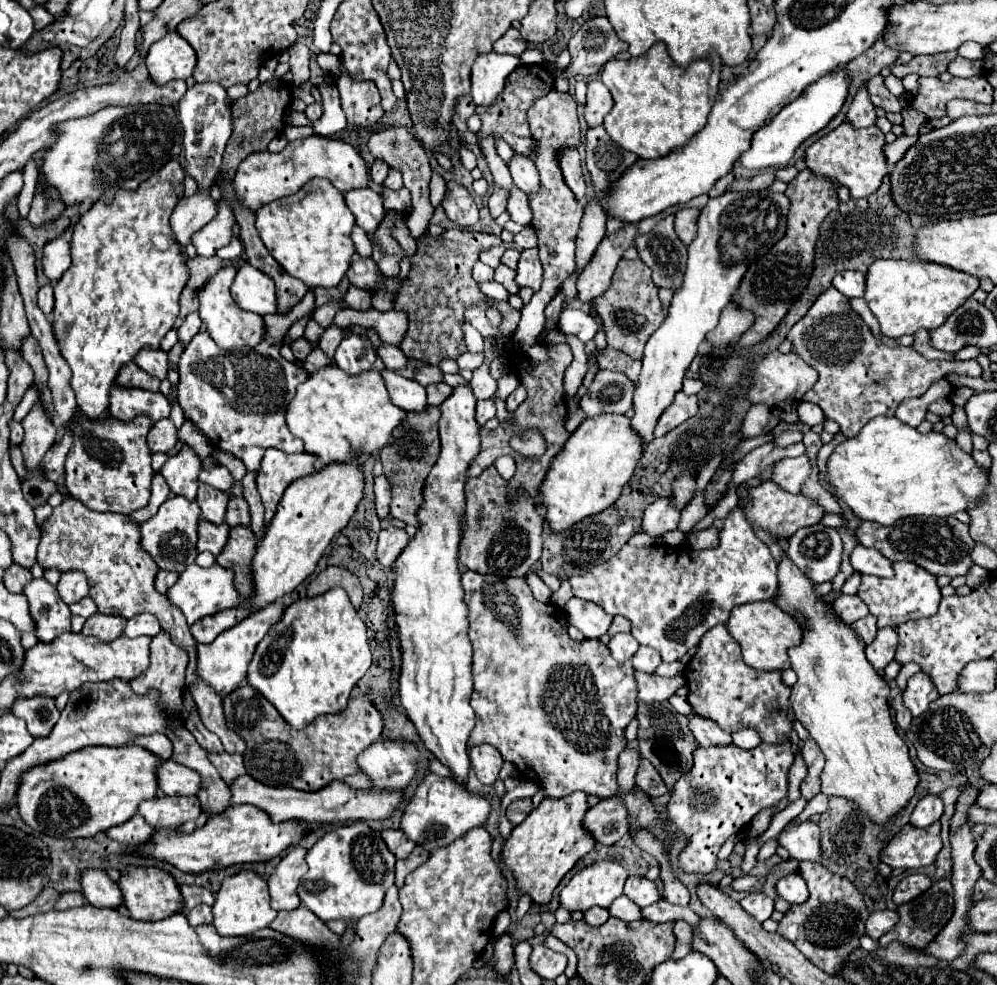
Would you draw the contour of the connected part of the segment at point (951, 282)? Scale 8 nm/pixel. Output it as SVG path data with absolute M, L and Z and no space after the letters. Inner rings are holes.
M877 259L867 271L865 301L873 315L879 319L883 335L901 337L915 335L919 329L937 329L957 309L961 301L973 295L977 287L977 277L963 271L955 271L953 267L927 261Z

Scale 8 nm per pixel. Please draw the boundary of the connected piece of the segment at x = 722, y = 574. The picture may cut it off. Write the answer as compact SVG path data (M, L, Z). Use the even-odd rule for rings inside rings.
M735 507L725 519L719 533L719 545L713 549L695 551L687 545L669 547L669 545L649 545L649 547L631 547L625 545L609 561L593 567L583 575L569 579L573 595L601 605L611 615L623 615L631 621L631 633L641 645L649 645L661 653L663 661L681 659L691 647L699 643L705 631L713 625L727 623L729 613L735 605L771 599L777 589L777 561L773 559L769 547L755 537L749 521L741 507Z

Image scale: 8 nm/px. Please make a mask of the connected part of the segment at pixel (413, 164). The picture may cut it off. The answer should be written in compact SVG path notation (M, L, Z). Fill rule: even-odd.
M397 125L397 127L389 127L389 129L383 129L379 133L375 133L371 137L371 143L369 143L369 151L375 159L383 159L387 161L393 169L399 169L401 175L403 175L403 183L405 187L411 191L411 199L413 199L413 209L407 217L407 227L411 231L413 237L417 235L423 235L427 233L427 225L429 225L429 219L433 215L433 205L429 203L429 181L431 181L431 165L429 165L429 155L427 151L419 145L419 141L409 133L407 127L403 125Z

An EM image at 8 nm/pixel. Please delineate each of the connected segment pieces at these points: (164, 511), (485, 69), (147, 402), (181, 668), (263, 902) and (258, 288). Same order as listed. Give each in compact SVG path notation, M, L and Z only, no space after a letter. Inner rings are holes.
M175 495L167 499L155 517L145 521L141 525L141 547L149 551L149 555L155 559L159 569L167 571L185 571L187 565L195 563L197 557L197 523L201 519L201 509L195 501L189 501L183 495Z
M479 55L471 71L471 97L475 105L493 105L503 93L507 77L517 65L521 65L521 59L513 55Z
M113 387L113 401L109 413L121 421L133 421L139 415L147 415L153 423L169 417L171 405L161 393L151 393L143 389L121 389Z
M161 631L151 641L151 665L149 669L131 681L133 691L145 693L149 689L159 689L165 695L165 703L179 703L181 683L185 679L185 669L189 655L185 649L177 647L167 631Z
M239 871L239 873L223 879L221 889L213 903L213 915L215 915L213 925L215 925L217 933L221 933L223 937L237 937L237 935L251 935L257 929L269 927L271 921L275 919L277 911L271 909L271 905L269 905L267 881L263 881L253 871Z
M249 263L237 269L235 281L231 285L231 295L233 295L233 301L245 311L253 311L257 315L277 313L273 279L265 277Z

